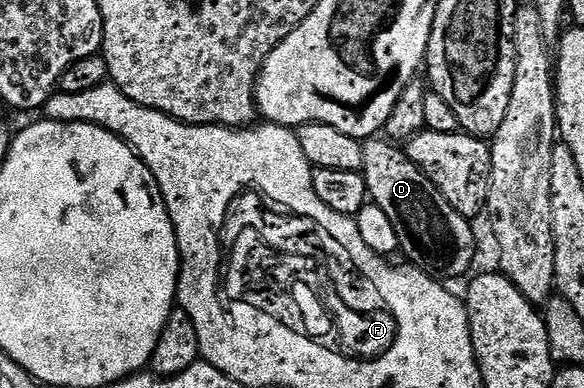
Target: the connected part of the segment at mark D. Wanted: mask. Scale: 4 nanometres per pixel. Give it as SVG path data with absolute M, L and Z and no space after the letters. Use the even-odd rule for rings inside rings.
M371 137L362 143L364 161L362 176L366 178L366 194L372 203L384 211L385 216L392 221L392 226L399 239L398 251L406 254L411 264L422 271L427 271L439 281L458 279L474 263L474 231L471 220L464 218L448 201L444 201L444 193L428 181L428 177L406 155L401 146L387 141L382 137Z

